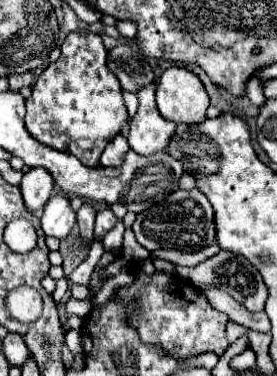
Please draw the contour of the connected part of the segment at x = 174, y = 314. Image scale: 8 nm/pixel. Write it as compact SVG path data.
M132 268L132 274L136 276L134 284L124 286L118 292L126 300L140 302L140 310L134 314L132 324L144 342L162 346L174 358L188 358L204 352L214 352L218 356L224 354L230 346L224 332L228 318L226 314L214 310L198 288L164 272L144 274L142 270Z

